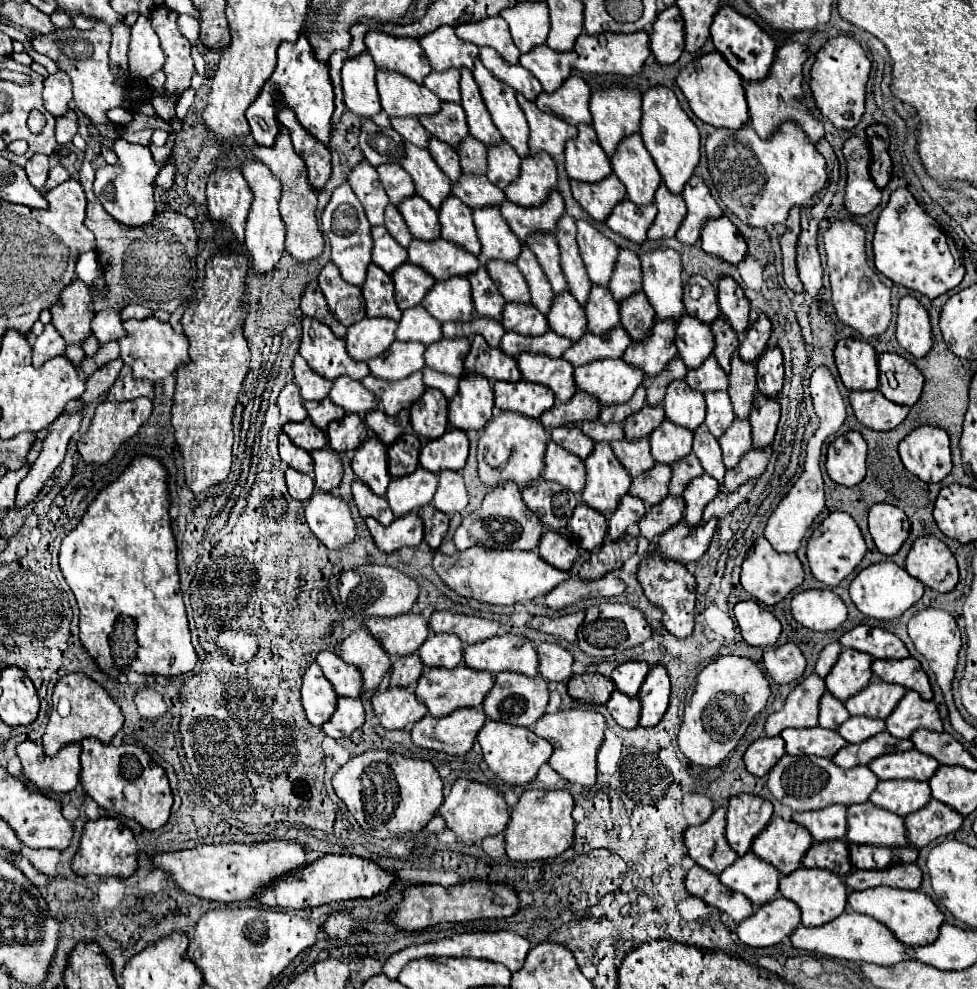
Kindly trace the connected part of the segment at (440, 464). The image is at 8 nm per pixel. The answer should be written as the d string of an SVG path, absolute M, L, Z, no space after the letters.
M451 429L435 441L427 441L419 455L419 465L427 471L439 473L445 469L461 471L465 467L469 441L467 435L459 429Z

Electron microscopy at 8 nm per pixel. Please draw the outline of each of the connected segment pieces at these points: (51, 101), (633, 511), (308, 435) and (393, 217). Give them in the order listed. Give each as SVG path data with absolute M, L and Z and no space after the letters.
M65 71L47 75L43 87L43 101L45 101L45 109L55 117L61 117L65 115L65 111L69 111L71 79L69 75L65 75Z
M625 495L625 499L619 501L617 511L611 515L609 519L609 531L607 537L609 541L613 539L621 539L621 535L625 535L627 527L633 523L639 523L639 519L645 515L645 505L641 499Z
M305 419L301 423L285 423L283 431L287 433L287 437L301 449L305 451L315 451L315 449L323 449L327 445L327 437L321 429L317 429L311 419Z
M387 205L387 209L385 209L385 227L387 227L387 231L389 231L389 235L399 243L399 245L403 245L403 247L409 247L409 243L411 243L411 233L409 233L409 229L407 229L407 223L405 223L405 219L403 219L403 215L399 213L399 209L395 207L395 205Z

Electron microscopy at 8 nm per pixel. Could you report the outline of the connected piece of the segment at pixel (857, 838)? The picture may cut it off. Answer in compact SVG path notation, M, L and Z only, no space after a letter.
M865 801L847 807L847 837L849 843L861 845L889 845L899 847L907 843L903 817L883 811Z

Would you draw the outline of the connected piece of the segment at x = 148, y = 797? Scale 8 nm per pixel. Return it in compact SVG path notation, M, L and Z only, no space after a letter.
M95 737L81 741L81 775L83 791L103 809L137 821L143 829L159 829L167 823L173 805L167 775L141 747L137 745L103 745Z

